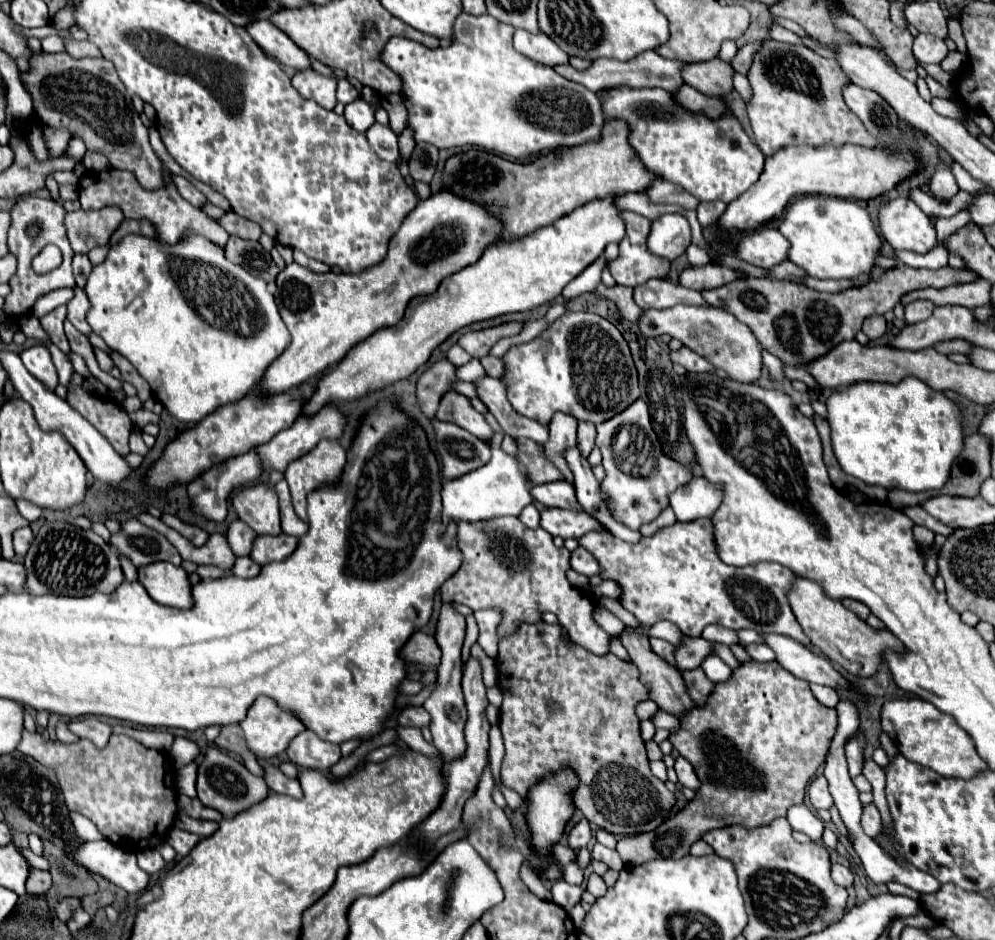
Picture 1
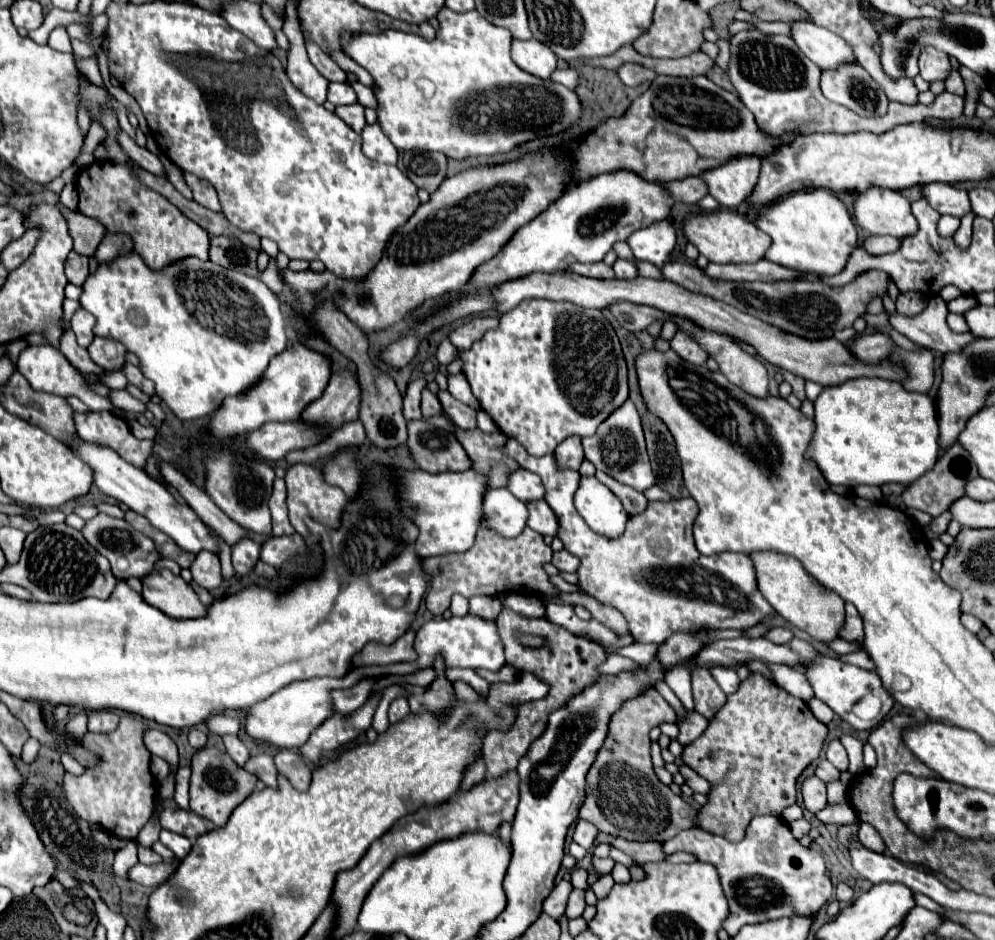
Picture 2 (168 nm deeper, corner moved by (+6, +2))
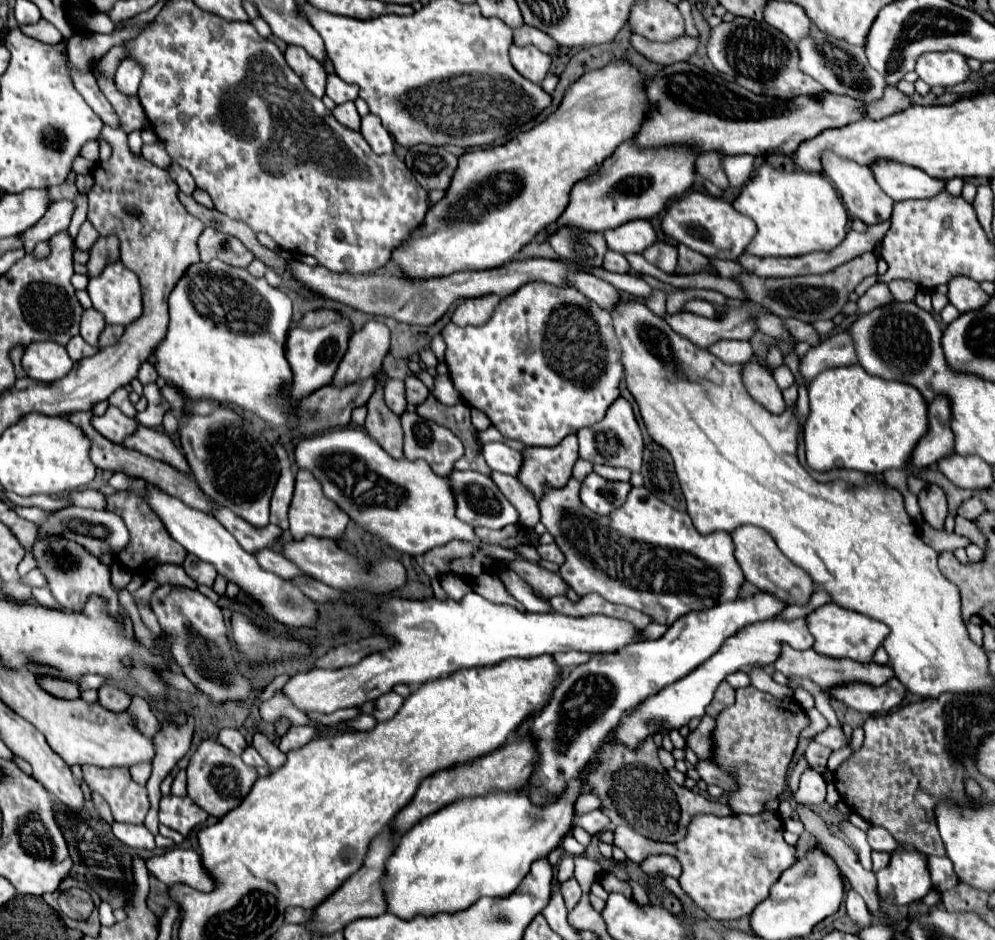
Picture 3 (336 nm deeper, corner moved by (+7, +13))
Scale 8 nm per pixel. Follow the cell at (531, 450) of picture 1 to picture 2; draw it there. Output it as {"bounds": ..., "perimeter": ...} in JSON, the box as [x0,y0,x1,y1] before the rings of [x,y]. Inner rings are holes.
{"bounds":[454,426,518,488],"perimeter":[[[456,426],[454,436],[460,440],[462,448],[470,456],[472,470],[480,472],[482,476],[488,476],[490,488],[506,486],[508,472],[514,470],[518,464],[516,460],[500,452],[506,442],[506,436],[500,430],[484,434],[482,430],[462,430]]]}

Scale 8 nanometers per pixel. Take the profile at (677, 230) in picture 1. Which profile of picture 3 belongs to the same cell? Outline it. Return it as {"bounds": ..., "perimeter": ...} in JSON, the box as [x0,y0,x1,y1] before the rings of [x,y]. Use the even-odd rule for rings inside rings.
{"bounds":[605,221,657,253],"perimeter":[[[629,221],[619,229],[605,233],[607,247],[619,253],[643,253],[649,245],[657,241],[657,231],[649,221]]]}

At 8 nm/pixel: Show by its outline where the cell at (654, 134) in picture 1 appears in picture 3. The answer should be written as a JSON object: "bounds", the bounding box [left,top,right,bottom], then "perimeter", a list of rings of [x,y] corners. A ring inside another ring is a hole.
{"bounds":[723,155,755,189],"perimeter":[[[751,155],[725,157],[723,169],[725,169],[725,175],[729,179],[729,189],[739,189],[751,179],[753,169],[755,169],[755,157],[751,157]]]}

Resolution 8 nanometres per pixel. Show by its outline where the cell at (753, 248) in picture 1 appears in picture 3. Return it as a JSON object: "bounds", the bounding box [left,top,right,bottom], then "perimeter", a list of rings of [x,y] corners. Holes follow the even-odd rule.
{"bounds":[661,193,757,259],"perimeter":[[[689,193],[673,201],[663,217],[661,227],[663,233],[671,235],[679,243],[685,243],[687,247],[703,253],[705,257],[719,257],[719,259],[737,259],[751,243],[751,237],[755,237],[757,233],[755,221],[743,217],[743,213],[739,213],[725,199],[717,199],[707,193]]]}

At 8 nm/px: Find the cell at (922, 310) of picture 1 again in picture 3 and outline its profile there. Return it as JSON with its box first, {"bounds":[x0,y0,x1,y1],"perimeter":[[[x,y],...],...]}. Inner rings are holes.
{"bounds":[889,279,919,301],"perimeter":[[[899,279],[899,281],[891,281],[891,283],[889,283],[889,289],[891,289],[891,293],[893,293],[893,297],[895,297],[897,301],[913,301],[919,287],[917,287],[913,281],[903,281],[903,279]]]}

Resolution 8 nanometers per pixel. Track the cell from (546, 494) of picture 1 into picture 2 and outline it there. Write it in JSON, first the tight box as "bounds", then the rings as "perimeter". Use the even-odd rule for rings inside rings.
{"bounds":[506,468,544,502],"perimeter":[[[516,468],[508,474],[508,484],[506,488],[520,498],[522,502],[530,502],[530,500],[540,500],[544,498],[544,486],[540,476],[536,476],[534,472],[526,470],[526,468]]]}

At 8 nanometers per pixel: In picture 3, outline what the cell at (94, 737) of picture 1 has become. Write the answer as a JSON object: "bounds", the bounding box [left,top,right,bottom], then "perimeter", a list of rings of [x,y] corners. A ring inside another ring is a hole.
{"bounds":[99,685,131,713],"perimeter":[[[103,685],[99,689],[99,705],[113,711],[113,713],[121,713],[127,709],[127,705],[131,703],[131,695],[125,689],[119,689],[117,685]]]}

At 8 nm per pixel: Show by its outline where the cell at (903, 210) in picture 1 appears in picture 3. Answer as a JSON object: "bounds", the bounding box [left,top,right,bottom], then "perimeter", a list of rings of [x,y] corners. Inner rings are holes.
{"bounds":[823,153,895,225],"perimeter":[[[823,153],[823,171],[833,181],[833,185],[837,187],[837,191],[839,191],[839,195],[841,195],[841,199],[843,199],[851,217],[861,219],[867,225],[877,225],[877,223],[889,221],[895,201],[891,197],[887,197],[887,193],[883,193],[883,189],[879,187],[871,167],[867,169],[865,165],[859,165],[855,161],[841,159],[833,153]]]}

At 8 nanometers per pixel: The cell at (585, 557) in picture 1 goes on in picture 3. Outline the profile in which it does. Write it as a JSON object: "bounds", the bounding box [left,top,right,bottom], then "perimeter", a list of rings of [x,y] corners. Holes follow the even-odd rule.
{"bounds":[537,543,565,565],"perimeter":[[[551,543],[551,545],[537,545],[537,551],[539,551],[539,555],[541,555],[543,559],[553,561],[553,563],[557,563],[557,565],[561,565],[561,563],[565,561],[565,555],[561,553],[561,549],[559,549],[555,543]]]}

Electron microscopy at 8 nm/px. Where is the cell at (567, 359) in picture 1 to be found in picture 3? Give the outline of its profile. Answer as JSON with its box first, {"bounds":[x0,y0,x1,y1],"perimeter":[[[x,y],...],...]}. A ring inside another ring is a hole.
{"bounds":[441,281,623,445],"perimeter":[[[539,281],[527,283],[511,297],[501,299],[485,325],[457,327],[449,323],[443,327],[441,335],[447,343],[445,361],[453,385],[461,393],[465,405],[481,409],[503,437],[517,439],[525,445],[557,445],[569,433],[577,433],[577,429],[601,421],[609,405],[619,397],[623,363],[611,313],[573,287],[555,287]]]}

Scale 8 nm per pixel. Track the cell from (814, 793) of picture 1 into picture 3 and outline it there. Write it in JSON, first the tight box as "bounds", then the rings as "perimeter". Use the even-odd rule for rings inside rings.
{"bounds":[795,767,825,805],"perimeter":[[[807,767],[801,775],[799,789],[795,791],[795,799],[803,805],[817,805],[825,801],[825,779],[819,771]]]}

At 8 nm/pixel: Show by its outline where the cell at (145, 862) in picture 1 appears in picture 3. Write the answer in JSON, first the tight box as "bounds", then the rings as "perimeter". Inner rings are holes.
{"bounds":[113,823,155,849],"perimeter":[[[113,823],[113,834],[121,843],[133,849],[155,849],[155,839],[147,831],[145,825],[127,825],[127,823]]]}

